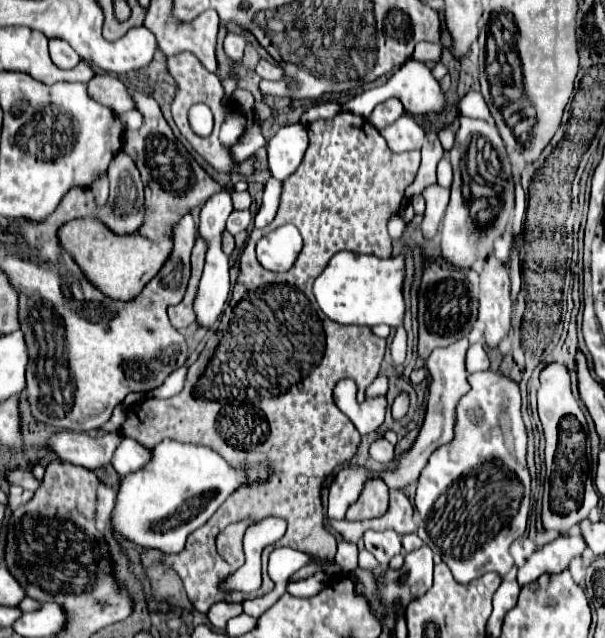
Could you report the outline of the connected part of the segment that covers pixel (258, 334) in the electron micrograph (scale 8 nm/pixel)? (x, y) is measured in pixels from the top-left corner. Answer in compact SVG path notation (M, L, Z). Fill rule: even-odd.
M338 112L334 118L330 120L316 120L308 126L308 136L310 136L310 146L306 150L306 156L302 160L302 164L298 166L298 170L286 178L286 186L284 186L284 192L282 192L282 198L280 198L280 208L278 208L278 214L274 218L272 224L266 226L266 230L258 230L254 228L250 232L250 238L248 238L248 244L240 256L240 276L234 284L234 292L232 292L232 298L226 306L226 310L222 312L220 316L220 326L218 326L218 338L216 338L216 346L214 346L214 338L210 338L210 342L206 342L206 348L200 352L198 360L188 368L188 376L186 376L186 382L184 382L184 388L180 394L168 398L168 400L156 400L156 398L148 398L146 402L142 402L140 406L132 408L128 412L128 420L126 424L122 426L124 430L124 436L130 436L138 442L142 442L146 448L154 448L160 440L164 438L170 438L170 440L176 440L176 442L192 442L192 444L202 444L202 446L210 446L214 448L216 452L222 454L224 460L230 460L230 464L236 464L236 462L248 462L248 464L258 464L258 460L274 460L274 476L272 480L268 480L266 484L258 484L254 488L240 488L238 492L246 494L248 502L252 504L252 514L258 514L260 512L260 504L264 506L264 514L268 516L278 516L278 518L284 518L288 522L288 532L284 534L282 540L276 542L276 548L278 546L288 546L288 548L294 548L294 550L300 550L300 552L308 552L312 556L318 556L318 558L328 558L332 560L334 554L336 554L336 540L332 534L328 534L328 530L324 530L324 518L326 518L326 512L324 512L324 506L322 506L322 500L320 500L320 490L322 490L322 482L324 478L334 470L336 464L340 462L348 462L356 448L358 448L358 442L360 442L360 434L358 430L354 428L354 424L350 422L350 418L340 412L340 408L336 408L336 402L334 402L334 386L338 380L344 380L344 378L350 378L356 382L358 386L358 402L364 402L364 390L372 384L372 380L378 376L380 372L380 364L382 364L382 358L384 358L384 352L386 352L386 340L376 336L368 326L342 326L338 322L332 322L330 318L324 316L324 312L318 308L316 304L316 298L312 294L312 284L314 280L320 276L320 272L324 270L324 266L328 264L328 260L340 252L340 250L352 250L352 252L362 252L362 254L374 254L378 258L390 258L392 254L392 244L390 244L390 234L388 234L388 220L400 212L400 206L402 206L402 200L404 200L404 192L406 188L414 182L416 178L416 172L418 172L418 166L420 166L420 152L402 152L402 154L394 154L388 146L386 146L386 140L380 136L380 132L366 120L366 118L360 118L360 116L354 116L350 112ZM284 224L294 224L302 238L304 238L304 248L300 252L300 256L296 258L296 264L286 272L286 274L276 274L276 272L268 272L266 268L260 268L260 262L256 258L256 242L268 232L268 230L276 230L278 226L284 226Z

